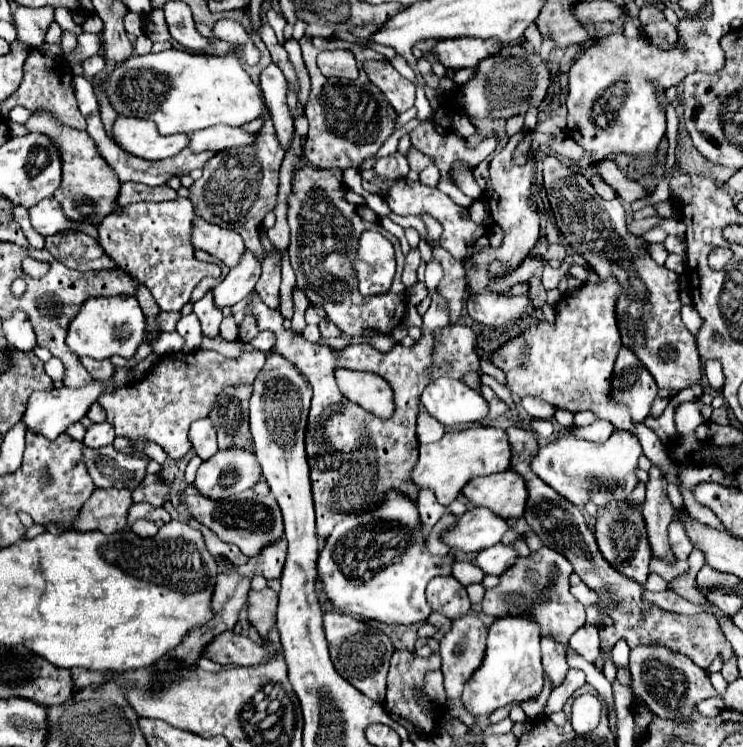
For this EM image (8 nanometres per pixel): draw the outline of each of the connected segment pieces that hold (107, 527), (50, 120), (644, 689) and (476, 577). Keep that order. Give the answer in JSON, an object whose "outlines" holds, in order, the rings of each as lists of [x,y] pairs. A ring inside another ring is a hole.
{"outlines":[[[[96,488],[92,496],[84,502],[82,512],[78,512],[78,518],[74,518],[72,528],[80,532],[88,530],[100,530],[104,534],[120,532],[126,528],[130,506],[132,506],[130,490]]],[[[42,110],[30,116],[30,120],[26,122],[26,128],[30,132],[38,130],[38,132],[50,134],[50,138],[56,142],[62,154],[62,184],[56,190],[54,198],[60,202],[66,218],[70,218],[72,222],[88,222],[96,226],[98,222],[102,222],[102,218],[106,218],[106,214],[112,214],[114,210],[118,210],[118,206],[114,206],[114,198],[118,198],[120,180],[110,170],[110,166],[102,162],[102,156],[98,154],[94,140],[86,132],[60,126],[60,122],[56,122],[54,116]]],[[[638,646],[630,650],[630,674],[632,674],[632,692],[640,698],[648,710],[662,718],[674,722],[688,722],[700,700],[717,696],[706,672],[696,666],[688,656],[678,654],[664,646]]],[[[455,561],[452,565],[452,575],[466,587],[472,583],[480,583],[485,573],[469,562]]]]}

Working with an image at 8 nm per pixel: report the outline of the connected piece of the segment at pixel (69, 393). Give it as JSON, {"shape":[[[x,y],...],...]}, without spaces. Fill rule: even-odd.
{"shape":[[[116,368],[116,374],[114,374],[114,380],[110,382],[98,382],[94,380],[92,384],[84,386],[84,388],[54,388],[50,392],[34,392],[30,396],[30,402],[28,402],[28,408],[26,408],[26,414],[22,418],[22,422],[26,424],[28,430],[32,432],[38,432],[38,434],[44,434],[48,440],[54,440],[58,438],[62,432],[66,432],[66,428],[74,422],[80,422],[88,408],[96,402],[96,398],[102,394],[102,392],[114,392],[122,386],[126,386],[126,378],[128,378],[130,370],[128,368]]]}

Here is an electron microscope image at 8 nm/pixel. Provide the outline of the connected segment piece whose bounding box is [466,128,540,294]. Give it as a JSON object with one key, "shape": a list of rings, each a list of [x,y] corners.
{"shape":[[[522,128],[516,136],[510,138],[508,146],[504,152],[498,152],[492,156],[492,162],[490,162],[490,180],[492,180],[492,196],[488,198],[488,206],[490,206],[490,214],[494,218],[494,222],[504,230],[504,244],[500,248],[488,248],[488,250],[482,250],[482,254],[478,252],[474,258],[472,258],[472,270],[466,272],[466,278],[468,278],[468,288],[472,288],[472,292],[476,294],[484,294],[488,292],[488,284],[492,282],[488,276],[486,276],[486,264],[490,264],[492,260],[502,260],[506,266],[510,268],[518,268],[522,258],[526,258],[526,254],[530,252],[530,248],[538,242],[540,238],[540,216],[538,216],[538,210],[530,204],[530,196],[532,196],[532,182],[534,182],[534,154],[532,154],[532,148],[528,150],[528,160],[524,166],[516,166],[512,162],[512,156],[514,156],[514,150],[518,148],[518,144],[524,140],[524,134],[526,134],[526,128]]]}

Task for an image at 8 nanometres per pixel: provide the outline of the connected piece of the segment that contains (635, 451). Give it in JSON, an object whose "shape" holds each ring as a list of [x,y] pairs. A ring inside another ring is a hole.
{"shape":[[[562,428],[562,434],[554,442],[540,448],[538,456],[532,460],[532,470],[560,496],[564,496],[576,506],[582,506],[590,500],[590,494],[600,494],[614,488],[620,488],[630,494],[638,484],[636,470],[640,456],[642,448],[632,432],[614,430],[606,442],[590,442],[576,438],[570,428]]]}

